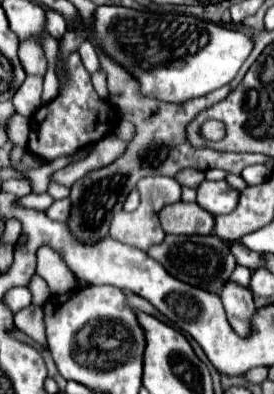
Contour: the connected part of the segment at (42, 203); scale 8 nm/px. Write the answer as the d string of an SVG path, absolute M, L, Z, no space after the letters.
M47 193L25 195L25 197L17 199L17 205L25 205L25 207L31 207L31 209L37 209L37 211L45 211L51 203L53 203L53 199Z

